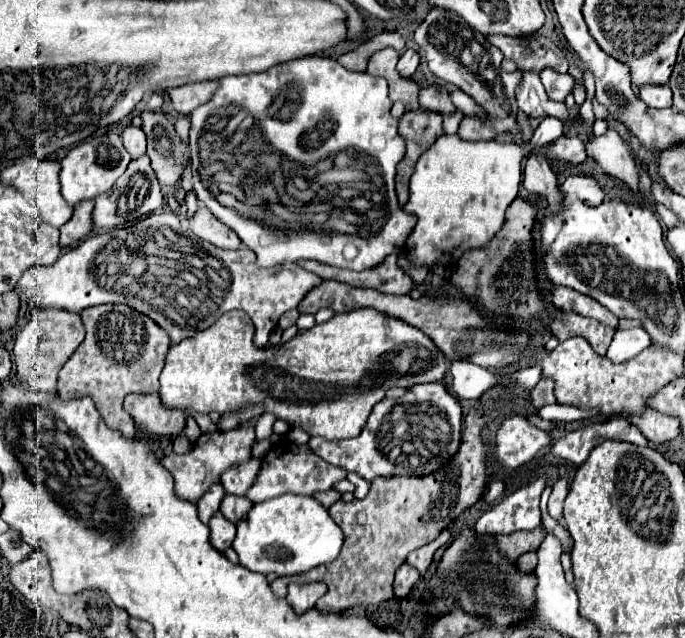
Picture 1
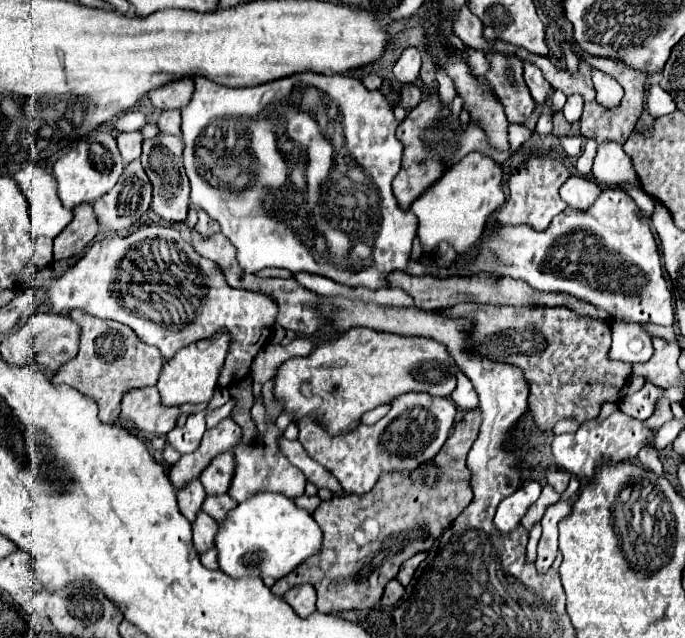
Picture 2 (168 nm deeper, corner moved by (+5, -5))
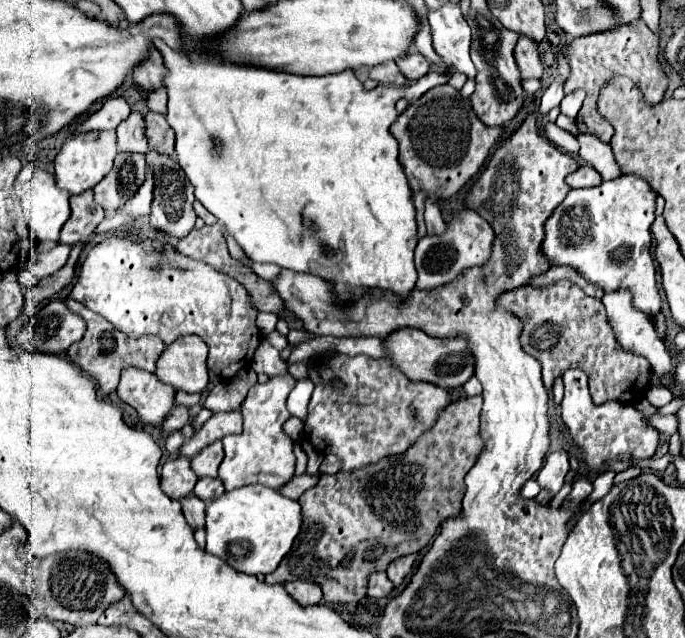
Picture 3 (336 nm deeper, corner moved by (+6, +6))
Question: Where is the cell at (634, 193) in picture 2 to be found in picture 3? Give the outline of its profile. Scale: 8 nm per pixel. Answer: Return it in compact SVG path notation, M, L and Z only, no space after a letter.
M579 134L577 140L581 144L579 158L591 164L601 174L603 180L613 180L621 176L621 170L613 158L609 142L599 140L595 134Z

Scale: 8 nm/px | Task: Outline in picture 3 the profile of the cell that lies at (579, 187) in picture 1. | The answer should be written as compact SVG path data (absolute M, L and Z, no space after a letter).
M581 166L577 172L567 176L567 184L571 188L591 188L591 186L597 186L601 182L603 180L601 180L599 172L593 166Z

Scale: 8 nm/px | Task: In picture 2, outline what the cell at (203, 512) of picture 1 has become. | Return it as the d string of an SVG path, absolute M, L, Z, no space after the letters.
M194 479L190 485L186 485L182 491L178 491L178 507L180 513L192 523L206 499L206 491L198 479Z

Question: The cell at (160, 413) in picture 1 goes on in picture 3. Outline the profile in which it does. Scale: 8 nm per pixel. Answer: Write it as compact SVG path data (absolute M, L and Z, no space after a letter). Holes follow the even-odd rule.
M131 366L121 372L117 396L137 410L143 424L151 426L161 424L175 402L175 390L169 384L159 382L155 374ZM163 388L167 388L167 392L163 392Z

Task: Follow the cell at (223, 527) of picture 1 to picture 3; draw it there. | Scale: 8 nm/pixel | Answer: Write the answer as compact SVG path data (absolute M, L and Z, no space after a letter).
M189 494L185 496L185 500L181 500L181 508L193 530L205 526L205 502L201 498L197 498L195 494Z

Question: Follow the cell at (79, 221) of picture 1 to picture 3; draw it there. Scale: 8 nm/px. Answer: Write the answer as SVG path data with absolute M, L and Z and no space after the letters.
M93 190L71 196L71 216L61 230L61 244L73 246L93 234L95 226L103 220L103 208L93 200Z

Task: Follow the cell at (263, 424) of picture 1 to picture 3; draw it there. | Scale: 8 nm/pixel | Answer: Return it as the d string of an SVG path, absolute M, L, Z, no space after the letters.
M263 340L259 346L257 346L257 352L253 356L253 364L251 368L257 372L257 374L267 374L267 376L275 376L275 374L285 374L287 372L287 364L281 360L279 356L279 350L273 348L267 340Z

